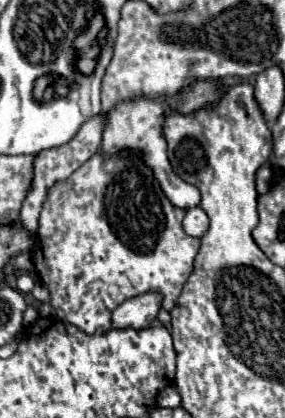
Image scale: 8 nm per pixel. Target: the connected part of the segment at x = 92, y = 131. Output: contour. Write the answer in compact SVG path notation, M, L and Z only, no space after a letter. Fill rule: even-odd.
M94 116L90 120L86 120L78 134L68 142L68 144L62 144L58 148L50 148L50 150L42 150L34 156L34 178L30 182L30 188L28 188L28 194L22 202L22 210L20 210L20 222L22 226L26 226L30 232L36 234L36 228L38 228L38 216L40 216L40 210L42 210L42 204L46 202L48 198L48 190L58 184L58 182L64 182L70 178L72 172L76 172L86 160L90 160L98 148L100 148L100 142L102 142L102 128L104 128L104 116Z

